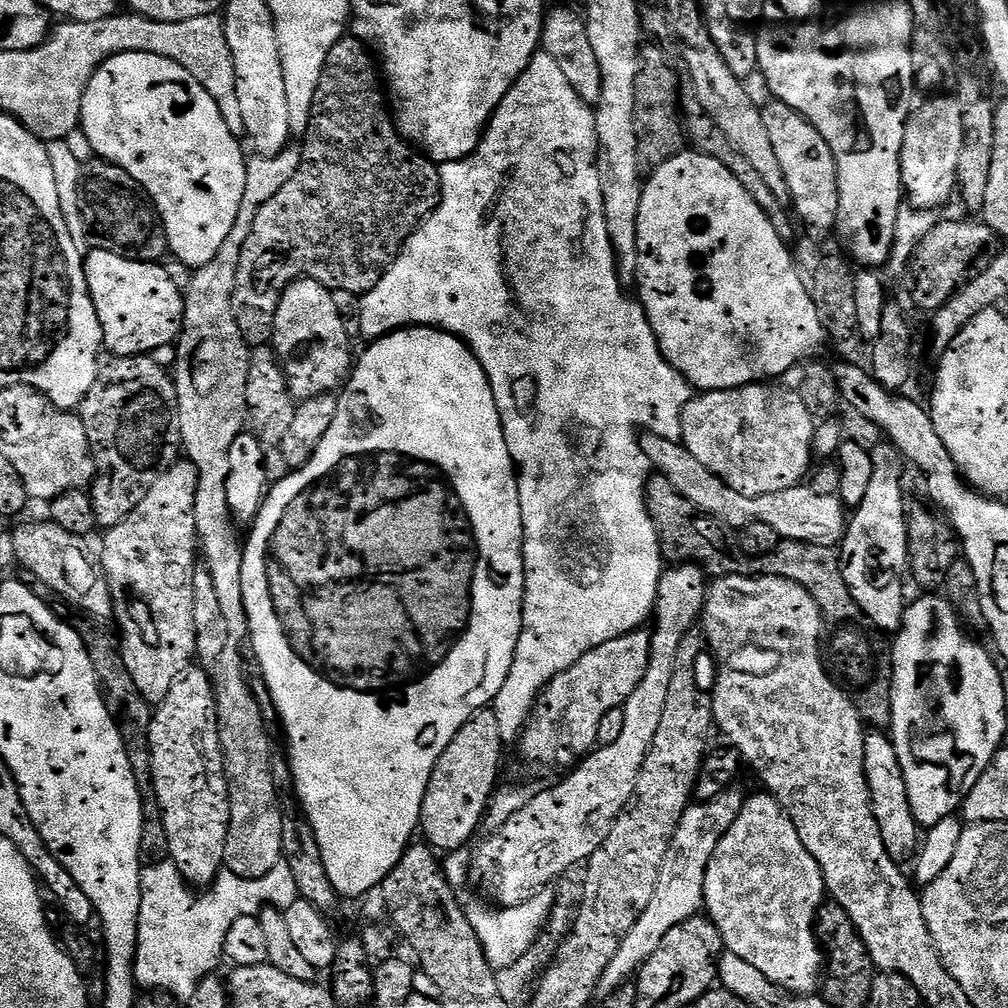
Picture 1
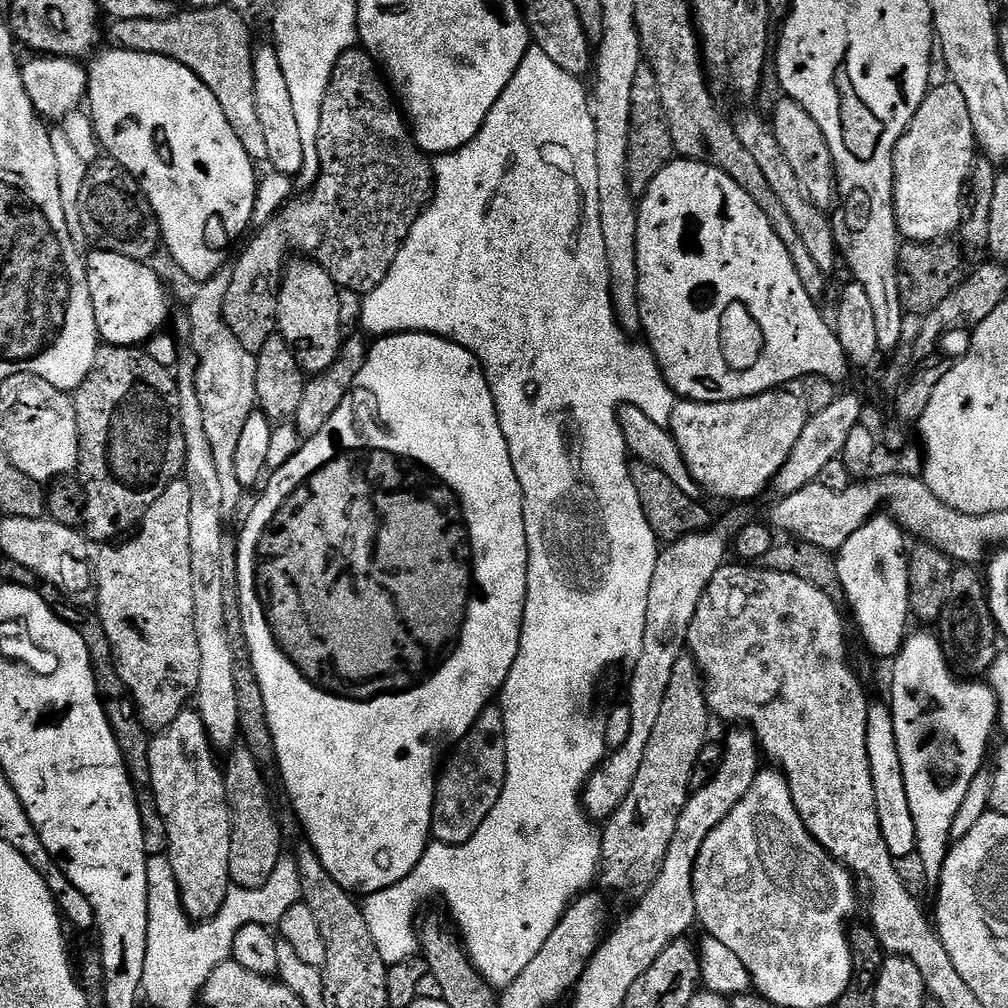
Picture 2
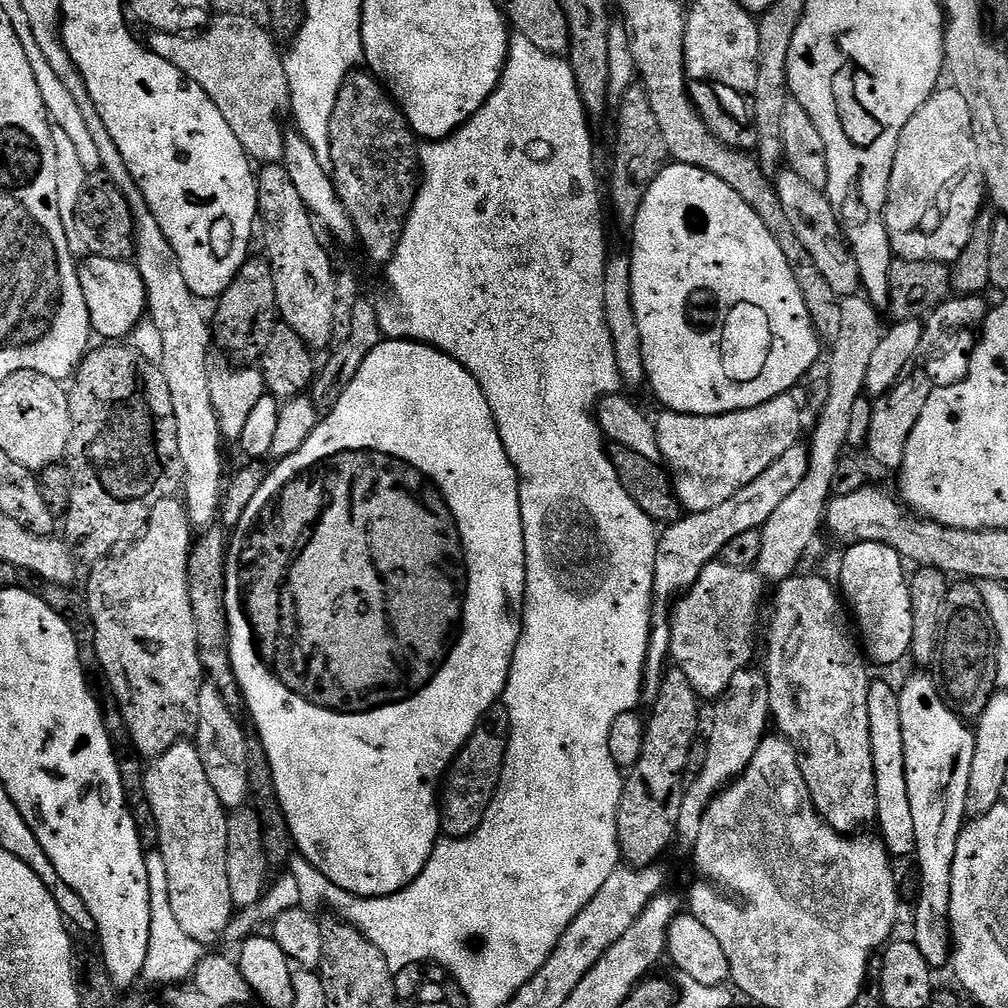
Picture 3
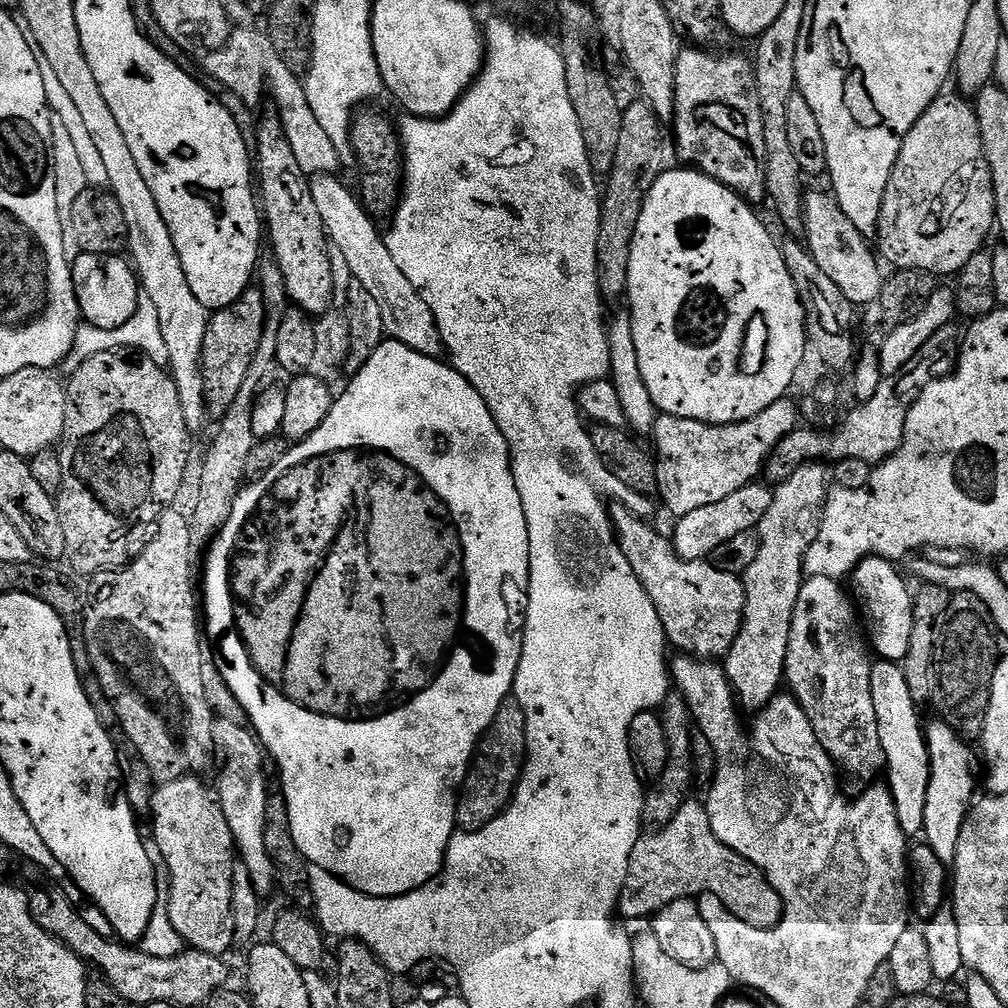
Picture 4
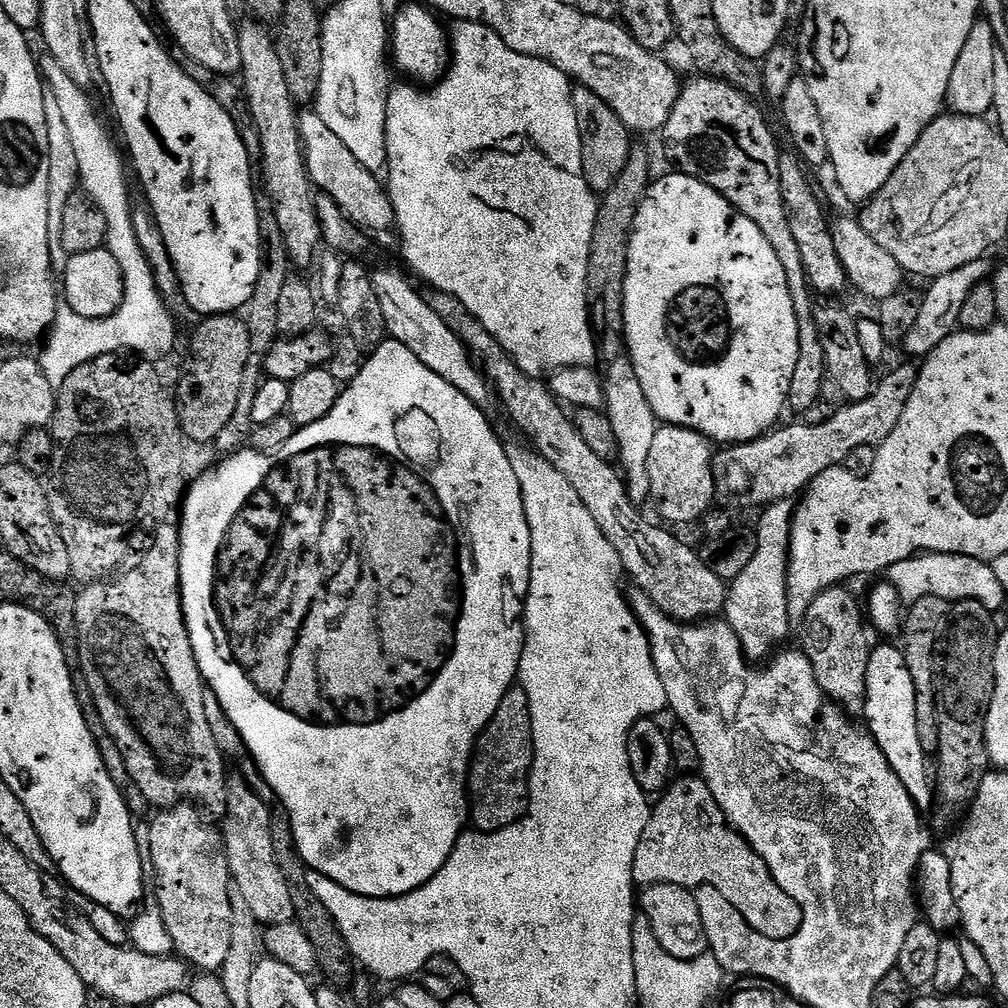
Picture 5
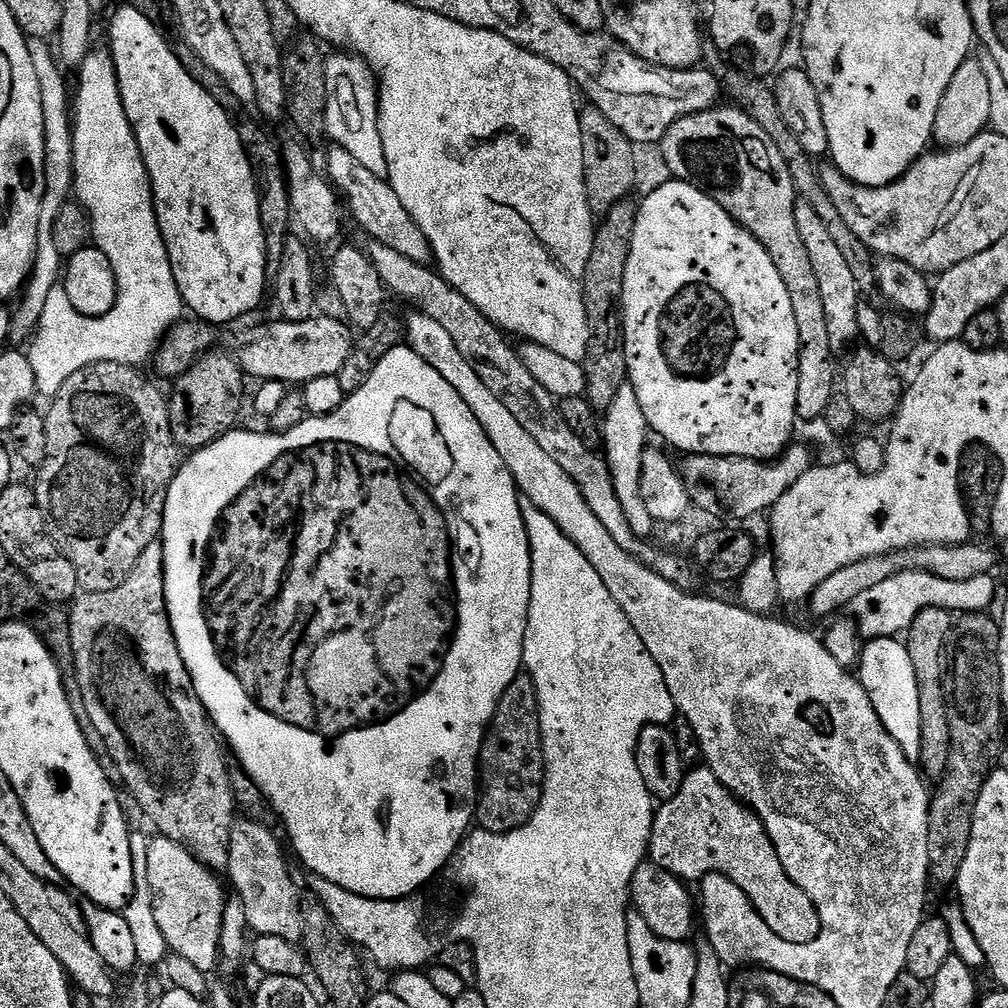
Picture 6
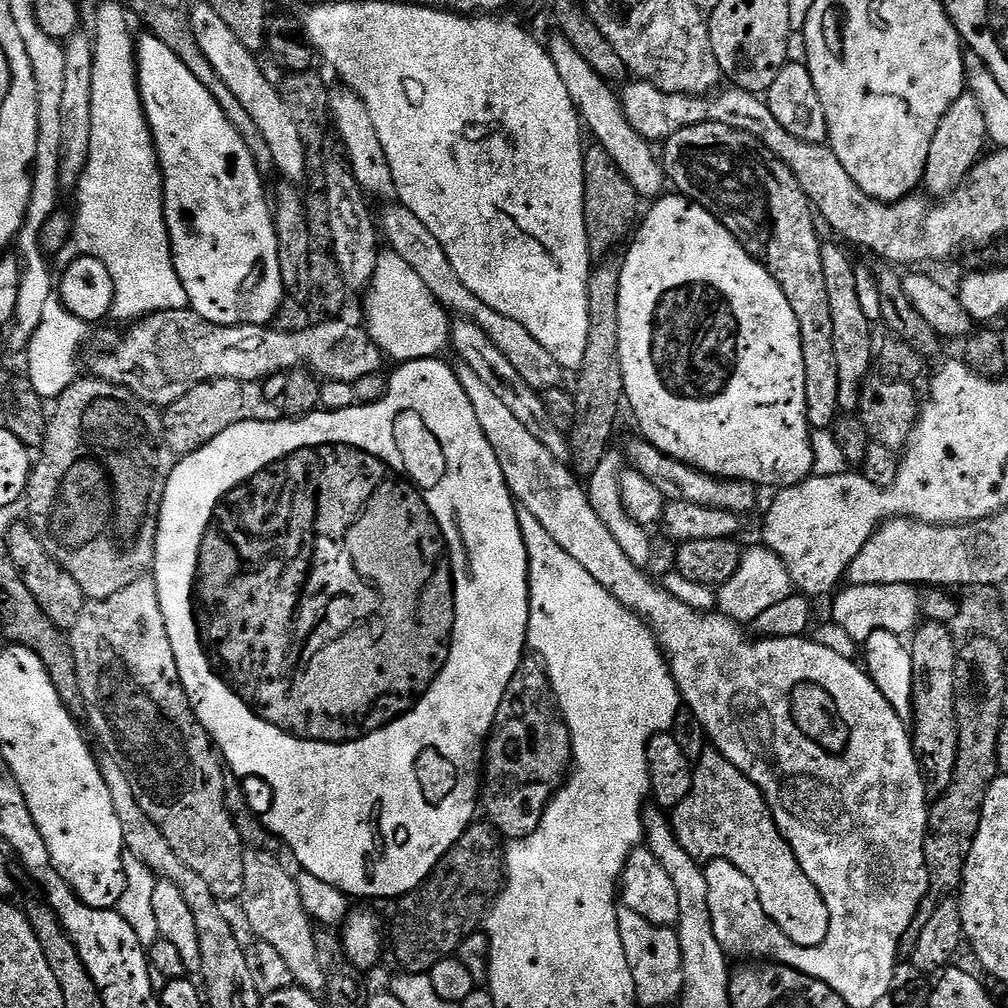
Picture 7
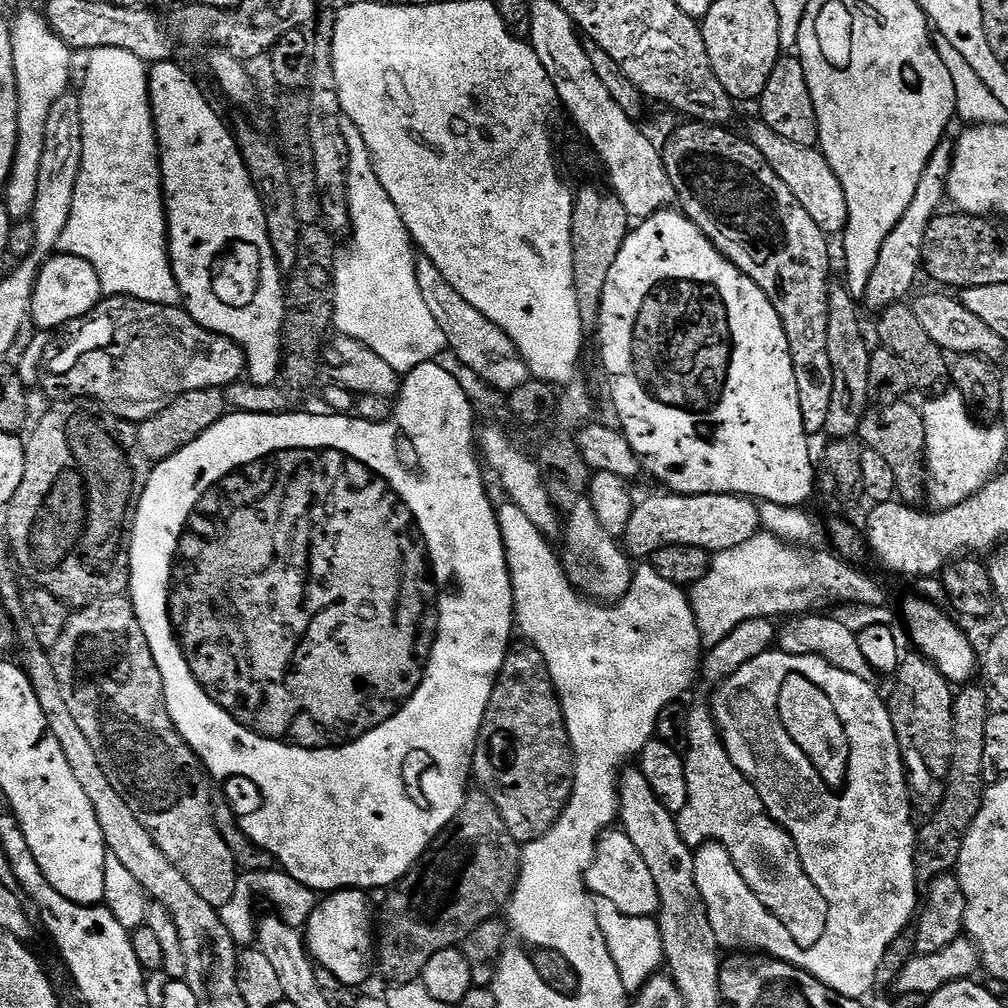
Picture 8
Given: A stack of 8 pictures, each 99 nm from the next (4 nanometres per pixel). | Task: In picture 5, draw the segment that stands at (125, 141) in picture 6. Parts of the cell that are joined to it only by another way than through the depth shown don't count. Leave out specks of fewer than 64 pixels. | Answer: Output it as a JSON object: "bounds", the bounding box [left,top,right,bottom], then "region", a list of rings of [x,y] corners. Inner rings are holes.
{"bounds":[38,74,176,390],"region":[[[50,74],[42,76],[54,98],[58,98],[62,119],[70,129],[70,139],[75,153],[78,154],[78,170],[83,191],[100,207],[102,214],[106,214],[106,247],[110,254],[114,254],[114,258],[118,258],[118,266],[124,275],[122,306],[118,306],[114,314],[101,320],[87,320],[81,316],[72,316],[68,320],[60,318],[52,325],[43,341],[44,349],[38,353],[38,359],[42,374],[46,374],[46,382],[59,390],[66,378],[74,374],[74,370],[78,370],[78,366],[99,356],[128,353],[149,362],[160,362],[163,356],[171,354],[172,347],[176,344],[176,324],[172,321],[171,310],[168,309],[171,307],[154,282],[154,270],[146,254],[142,254],[138,234],[134,234],[134,203],[132,204],[132,192],[128,189],[130,172],[129,169],[128,172],[124,169],[125,157],[122,155],[121,145],[112,141],[107,126],[100,121],[85,89],[79,88],[73,80],[49,80]]]}

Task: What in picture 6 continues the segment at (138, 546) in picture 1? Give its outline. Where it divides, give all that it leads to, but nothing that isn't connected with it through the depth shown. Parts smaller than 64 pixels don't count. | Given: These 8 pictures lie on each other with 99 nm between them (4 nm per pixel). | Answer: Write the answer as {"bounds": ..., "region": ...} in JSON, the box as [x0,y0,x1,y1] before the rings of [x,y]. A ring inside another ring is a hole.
{"bounds":[68,542,238,869],"region":[[[157,542],[146,546],[146,550],[142,550],[142,558],[138,558],[134,570],[130,570],[126,582],[122,582],[122,586],[105,592],[84,592],[77,595],[68,612],[68,621],[70,622],[70,638],[74,642],[74,650],[76,651],[76,677],[82,694],[82,702],[86,702],[86,714],[90,714],[90,722],[94,722],[98,734],[102,734],[102,742],[106,742],[106,750],[110,754],[110,758],[114,758],[114,766],[118,766],[118,774],[122,774],[123,787],[128,788],[129,794],[136,799],[137,806],[152,819],[152,824],[156,827],[155,831],[159,835],[178,842],[183,848],[189,848],[207,868],[227,869],[230,862],[230,834],[234,817],[238,812],[236,799],[230,786],[230,774],[228,773],[230,760],[229,757],[224,757],[225,745],[212,721],[209,720],[208,711],[204,709],[194,690],[192,679],[186,670],[186,662],[182,662],[182,654],[178,650],[178,642],[174,638],[174,630],[170,626],[168,607],[166,606],[166,586],[164,585],[163,543]]]}

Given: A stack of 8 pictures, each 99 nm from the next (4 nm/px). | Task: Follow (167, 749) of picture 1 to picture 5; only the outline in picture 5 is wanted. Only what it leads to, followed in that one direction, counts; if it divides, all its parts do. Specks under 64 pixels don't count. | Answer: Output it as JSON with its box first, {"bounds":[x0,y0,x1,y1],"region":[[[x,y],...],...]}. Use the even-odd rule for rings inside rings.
{"bounds":[146,802,234,973],"region":[[[188,802],[157,811],[155,815],[152,825],[148,828],[146,856],[150,861],[151,875],[152,872],[156,875],[154,899],[161,907],[162,919],[170,932],[170,938],[173,939],[175,955],[201,973],[219,973],[230,950],[230,926],[232,925],[230,890],[234,886],[228,869],[221,829],[211,828],[203,820],[205,817]]]}

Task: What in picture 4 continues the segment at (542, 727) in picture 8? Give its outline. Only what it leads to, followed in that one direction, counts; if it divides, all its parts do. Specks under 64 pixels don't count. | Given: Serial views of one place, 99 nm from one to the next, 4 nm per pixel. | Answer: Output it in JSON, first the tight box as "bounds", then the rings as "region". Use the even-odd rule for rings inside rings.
{"bounds":[456,698,524,831],"region":[[[512,698],[505,700],[498,714],[494,714],[494,722],[490,722],[490,726],[476,743],[476,751],[472,753],[463,777],[462,794],[456,798],[456,826],[459,831],[482,830],[482,826],[486,826],[508,807],[522,766],[524,730],[524,715],[519,704]]]}

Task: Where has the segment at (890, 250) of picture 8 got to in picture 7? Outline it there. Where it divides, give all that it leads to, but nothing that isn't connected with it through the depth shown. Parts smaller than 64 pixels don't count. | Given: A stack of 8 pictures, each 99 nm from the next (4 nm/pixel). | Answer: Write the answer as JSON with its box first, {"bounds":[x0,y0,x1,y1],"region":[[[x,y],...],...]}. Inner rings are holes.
{"bounds":[923,90,989,198],"region":[[[966,90],[954,102],[954,106],[950,106],[950,110],[946,110],[946,118],[942,118],[942,122],[938,122],[938,130],[934,130],[934,142],[930,142],[930,158],[926,158],[926,170],[924,171],[923,187],[928,187],[928,192],[932,198],[943,198],[956,188],[968,176],[968,171],[976,165],[976,161],[985,155],[986,147],[989,143],[988,131],[986,130],[986,118],[982,114],[982,106],[978,102],[978,98],[971,90]]]}

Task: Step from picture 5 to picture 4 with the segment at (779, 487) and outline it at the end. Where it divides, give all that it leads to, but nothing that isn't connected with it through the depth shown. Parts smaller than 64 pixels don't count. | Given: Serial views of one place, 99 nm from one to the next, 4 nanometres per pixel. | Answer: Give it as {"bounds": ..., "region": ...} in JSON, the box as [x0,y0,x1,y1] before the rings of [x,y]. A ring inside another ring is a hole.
{"bounds":[764,354,932,484],"region":[[[924,354],[913,360],[909,372],[898,377],[884,376],[874,397],[864,404],[855,405],[854,410],[845,418],[844,424],[831,433],[797,428],[786,435],[765,461],[764,474],[765,477],[768,476],[767,481],[772,484],[785,481],[804,463],[826,461],[835,464],[846,458],[862,458],[863,461],[875,466],[888,459],[901,444],[910,406],[916,401],[917,394],[932,374],[931,362],[928,354]]]}

